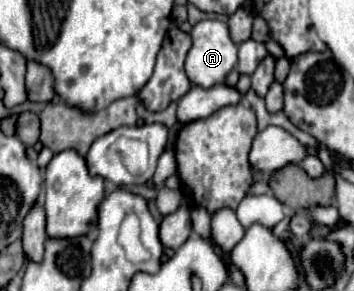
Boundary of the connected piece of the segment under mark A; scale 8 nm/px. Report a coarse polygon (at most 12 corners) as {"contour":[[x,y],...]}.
{"contour":[[194,25],[186,57],[190,83],[224,83],[238,63],[228,25]]}

